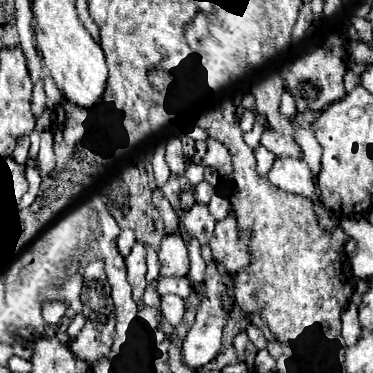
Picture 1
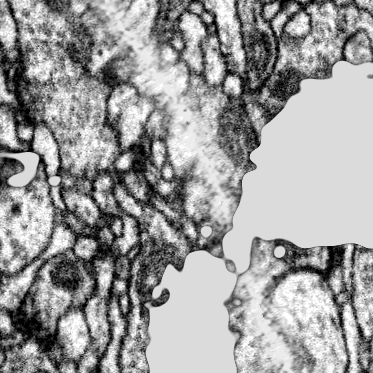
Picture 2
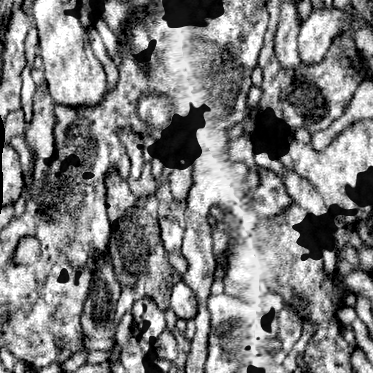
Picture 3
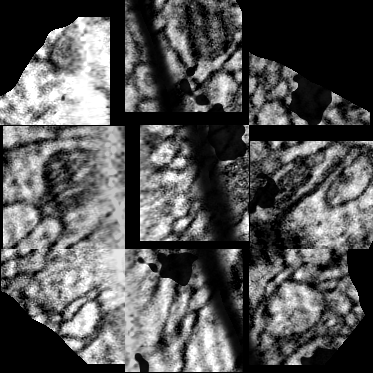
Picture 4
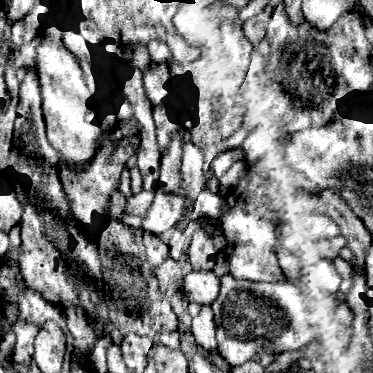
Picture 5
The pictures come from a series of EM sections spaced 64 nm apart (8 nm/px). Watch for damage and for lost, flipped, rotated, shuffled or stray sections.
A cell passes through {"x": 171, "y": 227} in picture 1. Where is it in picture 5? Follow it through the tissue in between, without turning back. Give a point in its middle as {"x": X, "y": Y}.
{"x": 158, "y": 251}

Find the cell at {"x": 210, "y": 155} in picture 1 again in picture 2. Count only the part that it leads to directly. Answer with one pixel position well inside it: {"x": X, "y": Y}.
{"x": 134, "y": 182}

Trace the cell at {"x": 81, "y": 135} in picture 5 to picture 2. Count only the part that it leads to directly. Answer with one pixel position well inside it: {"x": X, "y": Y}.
{"x": 306, "y": 305}

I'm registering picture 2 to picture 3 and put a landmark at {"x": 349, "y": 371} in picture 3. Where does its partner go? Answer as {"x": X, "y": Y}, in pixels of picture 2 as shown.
{"x": 15, "y": 12}

